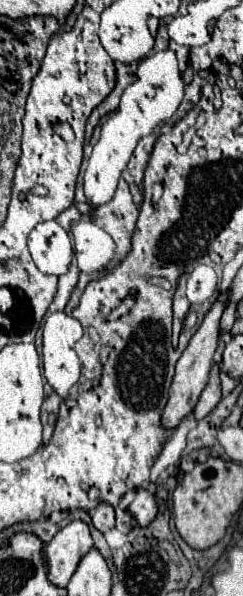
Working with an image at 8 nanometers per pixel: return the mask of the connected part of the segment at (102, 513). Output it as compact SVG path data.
M100 503L94 511L90 511L92 523L100 533L106 533L110 529L114 529L114 509L106 503Z

